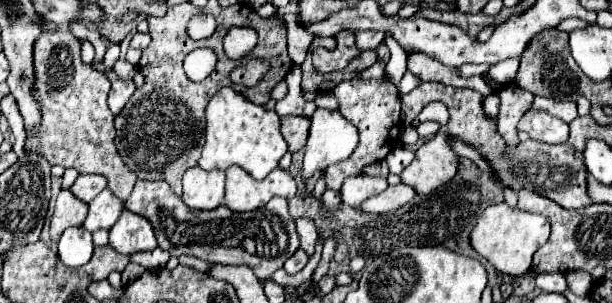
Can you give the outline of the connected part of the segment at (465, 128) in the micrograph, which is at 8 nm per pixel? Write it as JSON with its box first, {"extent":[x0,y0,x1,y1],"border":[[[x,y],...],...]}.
{"extent":[401,83,593,209],"border":[[[421,83],[411,93],[401,97],[403,123],[405,125],[413,123],[419,111],[431,101],[441,101],[447,105],[449,109],[447,131],[459,137],[463,143],[475,147],[481,153],[481,157],[489,163],[489,167],[493,169],[493,177],[497,177],[497,183],[501,183],[503,187],[509,187],[513,191],[521,191],[521,187],[525,187],[537,195],[543,195],[559,203],[565,209],[581,209],[593,203],[591,197],[587,195],[585,161],[583,157],[575,155],[577,151],[569,143],[549,145],[549,143],[539,143],[539,141],[525,141],[525,143],[519,143],[517,147],[509,147],[497,131],[497,121],[485,115],[483,97],[477,91],[447,87],[441,83]]]}

